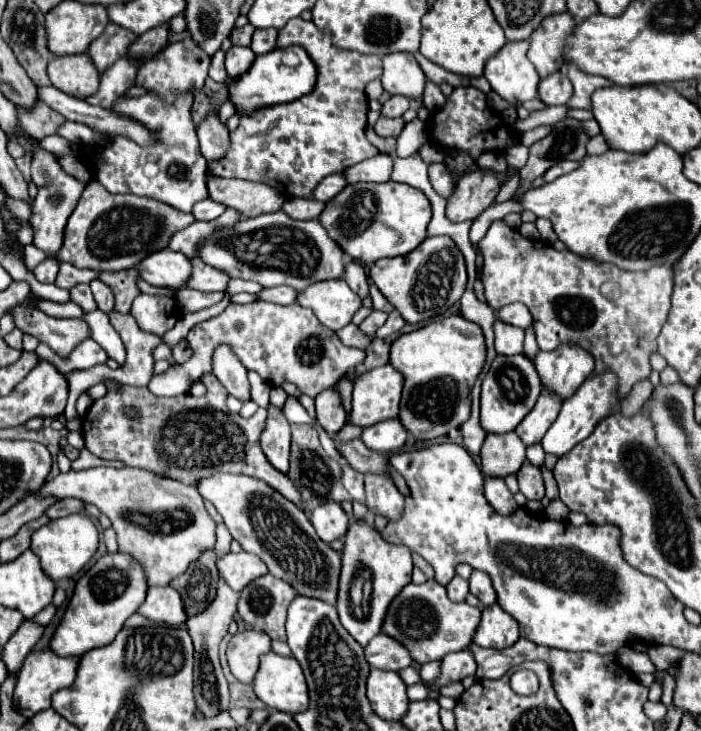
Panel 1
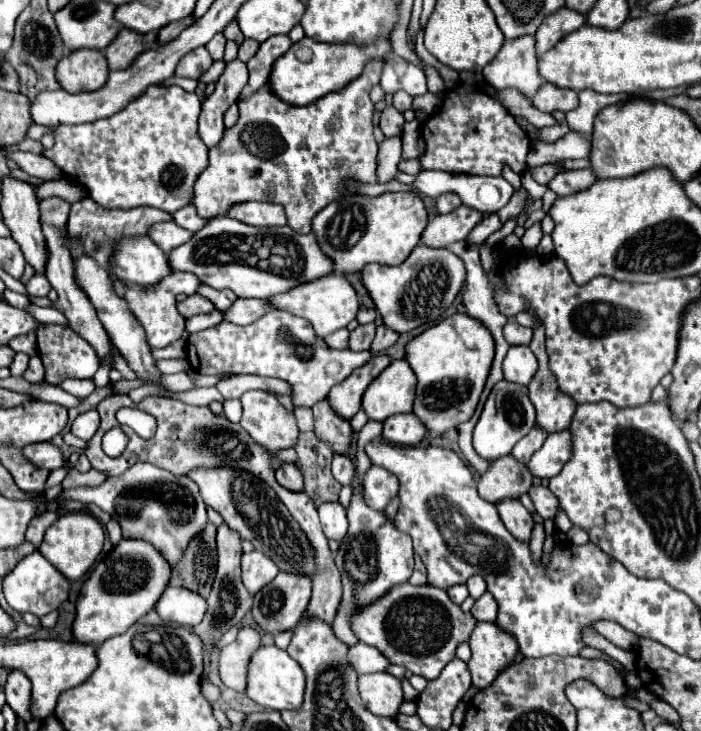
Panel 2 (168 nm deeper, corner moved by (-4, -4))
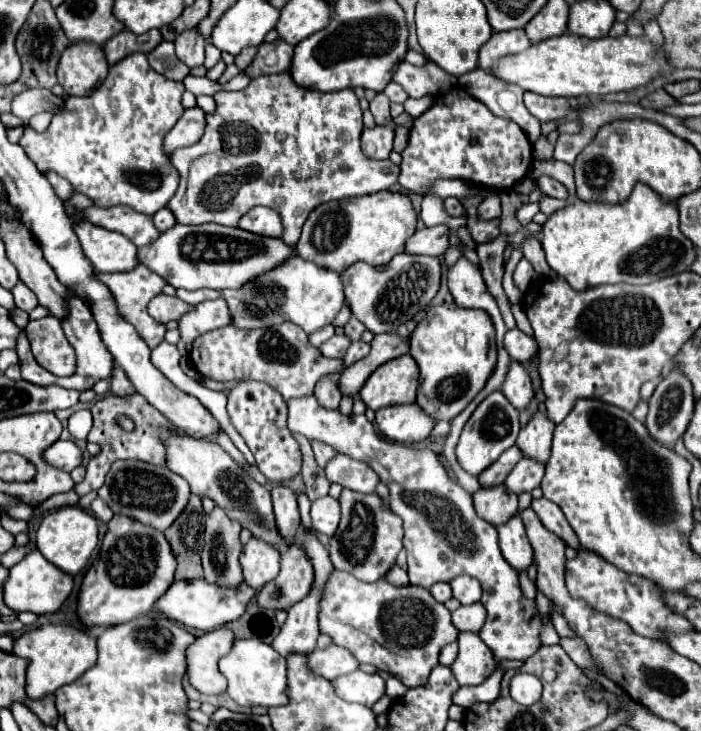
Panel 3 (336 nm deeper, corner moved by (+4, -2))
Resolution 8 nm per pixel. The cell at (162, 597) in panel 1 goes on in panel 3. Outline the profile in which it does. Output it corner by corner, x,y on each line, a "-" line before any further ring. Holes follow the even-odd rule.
182,580
182,582
174,582
156,602
156,610
162,612
166,618
176,620
180,624
184,624
186,628
198,628
198,630
212,630
218,628
226,622
236,620
238,616
242,616
248,600
254,596
256,592
248,586
248,584
240,584
238,590
226,590
226,588
218,588
214,584
208,584
206,580

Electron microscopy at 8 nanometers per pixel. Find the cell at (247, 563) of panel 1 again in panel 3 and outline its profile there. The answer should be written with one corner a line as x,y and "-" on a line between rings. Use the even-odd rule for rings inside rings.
250,538
240,554
244,582
254,590
260,590
266,582
278,576
280,572
280,552
274,546
268,546
262,540

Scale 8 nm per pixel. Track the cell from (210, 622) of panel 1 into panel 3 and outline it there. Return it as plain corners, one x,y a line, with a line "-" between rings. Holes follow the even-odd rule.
214,508
206,520
202,566
206,582
224,588
236,588
242,582
242,568
238,556
242,544
238,540
240,524
230,520
224,510

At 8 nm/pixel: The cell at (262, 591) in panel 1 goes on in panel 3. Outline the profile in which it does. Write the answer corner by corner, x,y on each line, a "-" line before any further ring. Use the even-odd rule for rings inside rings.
290,546
280,556
280,574
268,582
258,594
256,602
260,608
288,610
288,606
300,602
312,586
312,566
298,546

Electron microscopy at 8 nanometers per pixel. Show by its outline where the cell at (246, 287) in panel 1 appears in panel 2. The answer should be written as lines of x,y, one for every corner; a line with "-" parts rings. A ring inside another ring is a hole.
200,286
196,290
196,294
204,296
206,300
210,300
216,310
228,308
228,304
232,304
232,300
236,300
236,296
232,296
232,292
228,292
228,290
214,290
214,288
208,288
208,286

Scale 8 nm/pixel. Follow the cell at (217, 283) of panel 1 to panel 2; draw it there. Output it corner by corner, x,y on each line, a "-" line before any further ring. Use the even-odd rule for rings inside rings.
172,272
164,276
158,284
152,286
142,286
142,284
132,284
132,282
122,282
126,286
126,302
132,308
132,314
138,318
138,322
144,326
148,344
152,348
166,348
172,342
180,340
184,332
184,318
176,312
176,296
178,294
194,294
200,282
196,282
196,276
188,272

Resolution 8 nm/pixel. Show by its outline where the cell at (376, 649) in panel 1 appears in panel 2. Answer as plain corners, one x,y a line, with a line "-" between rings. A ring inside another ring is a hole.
354,644
348,648
348,664
358,674
370,674
370,672
384,672
388,666
388,660
376,652
376,648
370,648
368,644

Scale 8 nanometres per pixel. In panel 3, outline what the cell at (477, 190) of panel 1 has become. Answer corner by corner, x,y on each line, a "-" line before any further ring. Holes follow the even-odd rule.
444,224
416,230
414,236
408,238
406,250
408,254
426,254
426,256
442,256
450,246
450,230

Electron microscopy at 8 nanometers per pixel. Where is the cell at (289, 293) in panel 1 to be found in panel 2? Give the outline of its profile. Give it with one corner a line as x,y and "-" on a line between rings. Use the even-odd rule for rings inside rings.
238,298
234,300
234,304
230,308
224,310
222,318
226,322
232,322
232,324
238,324
238,326
246,326
246,324
252,324
256,322
260,316
264,316
268,312
268,302
266,300
256,300
256,298

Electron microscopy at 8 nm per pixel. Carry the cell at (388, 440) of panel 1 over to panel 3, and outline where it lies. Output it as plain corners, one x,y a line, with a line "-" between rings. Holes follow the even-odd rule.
416,404
386,406
376,412
376,426
384,438
398,444
414,444
430,436
434,420

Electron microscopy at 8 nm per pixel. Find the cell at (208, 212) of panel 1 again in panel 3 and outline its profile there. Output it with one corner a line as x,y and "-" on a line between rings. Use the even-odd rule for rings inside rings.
162,208
162,210
158,210
158,212
154,214
154,226
156,226
160,232
164,232
164,230
170,230
174,224
176,224
176,218
174,218
172,210
168,210
168,208

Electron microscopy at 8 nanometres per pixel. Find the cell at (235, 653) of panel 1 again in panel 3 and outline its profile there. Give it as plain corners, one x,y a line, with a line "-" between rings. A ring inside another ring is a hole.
226,626
206,632
188,648
190,684
202,694
224,694
228,680
218,670
218,660
228,654
234,632

